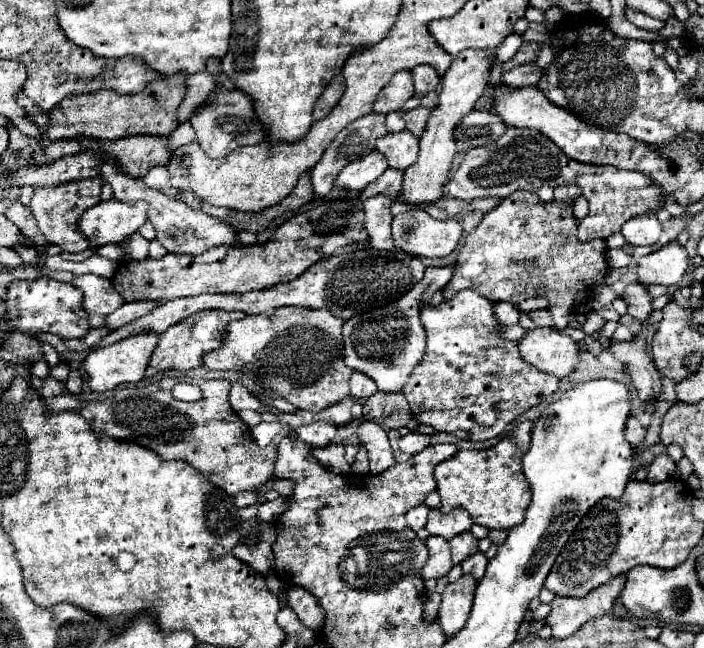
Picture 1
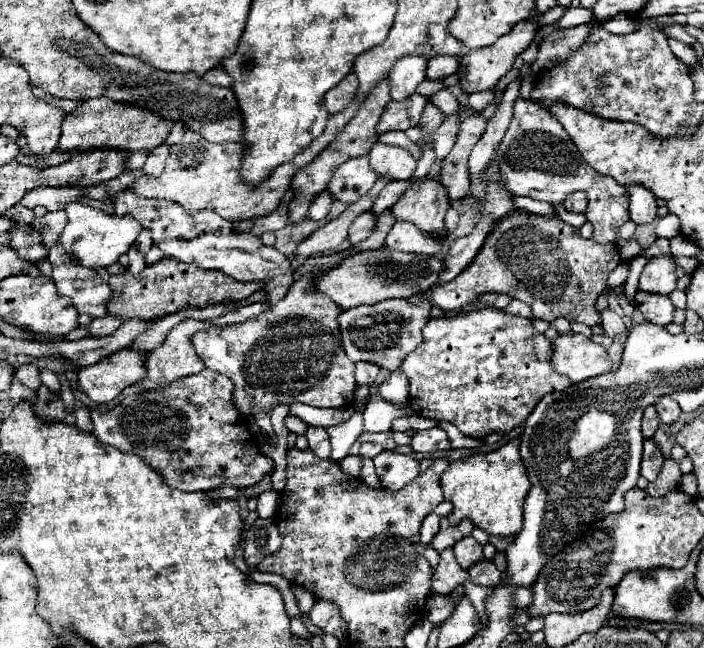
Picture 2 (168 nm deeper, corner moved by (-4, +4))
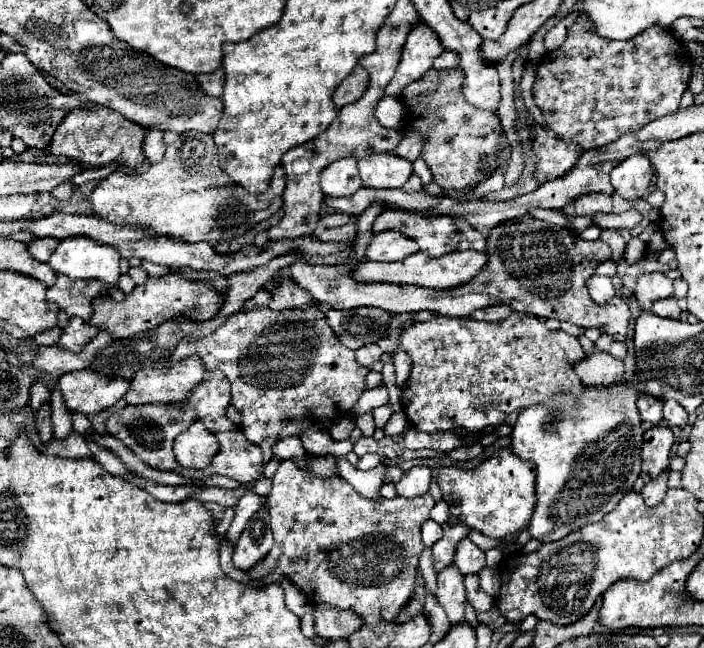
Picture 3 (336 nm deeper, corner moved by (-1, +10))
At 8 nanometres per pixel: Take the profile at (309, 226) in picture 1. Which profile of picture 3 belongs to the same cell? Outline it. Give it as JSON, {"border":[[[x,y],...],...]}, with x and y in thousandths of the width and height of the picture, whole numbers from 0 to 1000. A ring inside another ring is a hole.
{"border":[[[243,423],[232,429],[212,429],[206,438],[195,441],[183,457],[178,457],[175,466],[163,466],[158,457],[152,457],[152,463],[146,463],[146,457],[138,457],[132,463],[132,488],[126,500],[141,509],[152,509],[161,522],[186,522],[197,512],[220,509],[232,497],[300,494],[311,481],[314,469],[317,457],[311,457],[311,451],[305,451],[297,438],[268,435],[260,432],[260,426]]]}

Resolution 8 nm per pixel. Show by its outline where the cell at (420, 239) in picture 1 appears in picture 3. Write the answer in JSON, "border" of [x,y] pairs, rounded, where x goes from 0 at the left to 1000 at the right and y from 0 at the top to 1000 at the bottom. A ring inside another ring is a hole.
{"border":[[[544,358],[538,364],[530,364],[516,398],[536,404],[561,404],[589,389],[595,389],[589,370],[578,370],[570,358]]]}

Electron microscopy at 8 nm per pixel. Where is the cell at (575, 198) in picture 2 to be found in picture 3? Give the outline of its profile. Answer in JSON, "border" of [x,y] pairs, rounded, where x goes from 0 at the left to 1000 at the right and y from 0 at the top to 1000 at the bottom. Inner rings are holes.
{"border":[[[834,302],[834,309],[817,309],[811,321],[800,324],[805,333],[845,333],[868,327],[868,302]]]}

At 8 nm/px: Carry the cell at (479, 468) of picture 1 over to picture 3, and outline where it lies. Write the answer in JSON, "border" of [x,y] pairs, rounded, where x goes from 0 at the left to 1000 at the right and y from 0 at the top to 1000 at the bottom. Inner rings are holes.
{"border":[[[723,691],[709,694],[675,725],[624,722],[621,744],[638,778],[638,806],[658,806],[703,833],[746,818],[760,790],[760,716],[737,710]]]}

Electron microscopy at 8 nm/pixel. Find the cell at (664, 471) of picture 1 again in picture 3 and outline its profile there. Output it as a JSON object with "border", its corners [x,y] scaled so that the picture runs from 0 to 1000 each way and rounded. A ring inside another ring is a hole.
{"border":[[[945,725],[939,735],[933,735],[930,741],[919,744],[919,747],[913,750],[911,765],[913,765],[913,772],[916,772],[919,781],[928,784],[928,781],[936,781],[936,778],[942,775],[945,759],[947,759],[947,731],[950,731],[950,725]]]}

